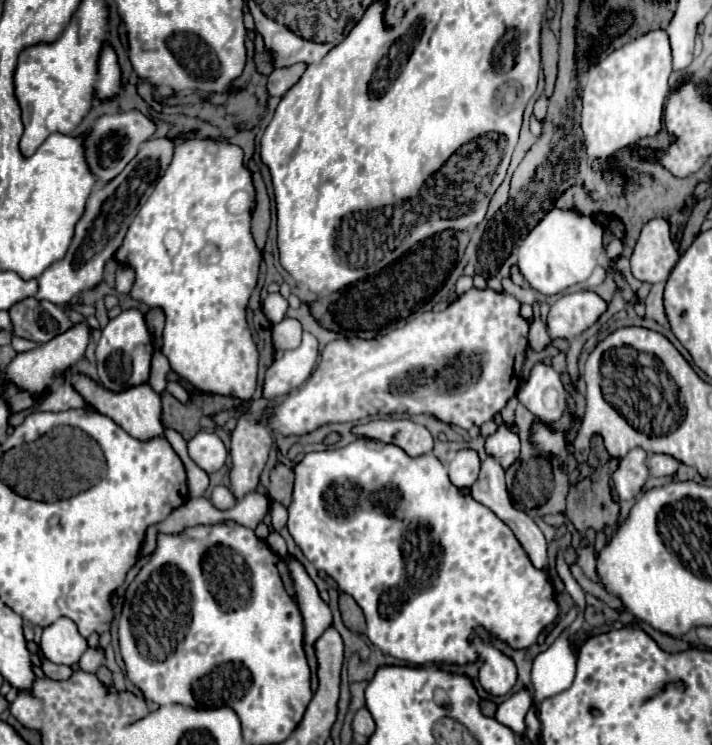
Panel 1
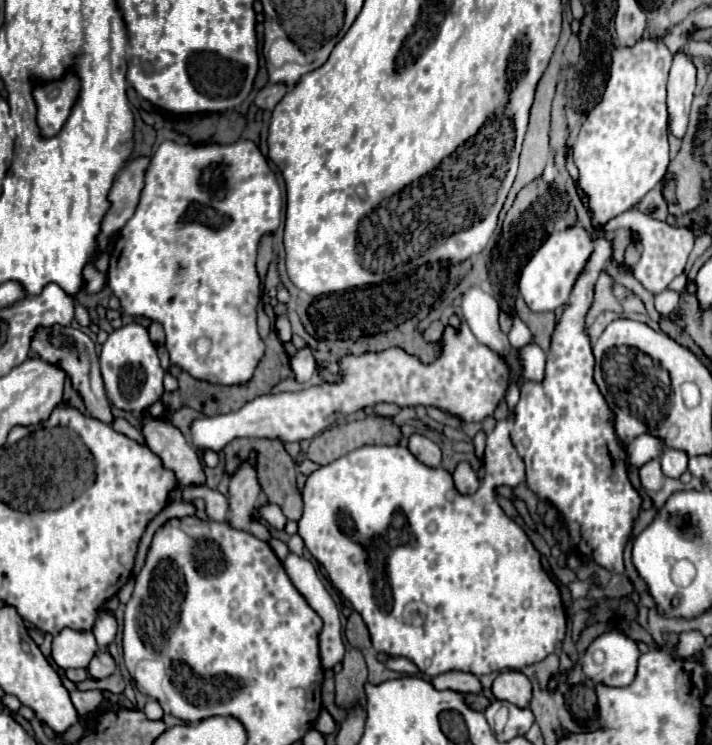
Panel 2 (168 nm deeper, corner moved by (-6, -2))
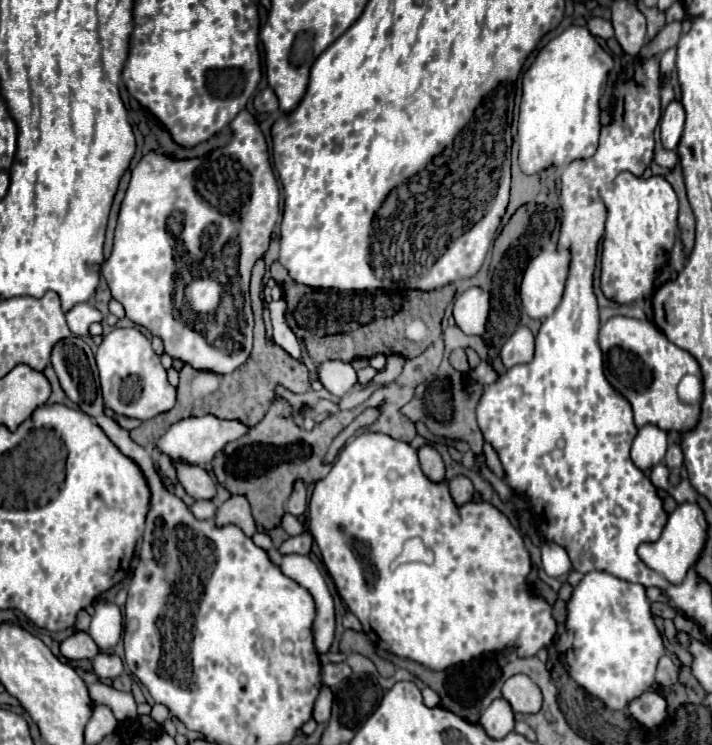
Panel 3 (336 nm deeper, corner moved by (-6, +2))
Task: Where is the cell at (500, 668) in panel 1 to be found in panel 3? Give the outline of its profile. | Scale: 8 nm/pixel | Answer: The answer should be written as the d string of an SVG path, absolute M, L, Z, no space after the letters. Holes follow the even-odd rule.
M516 674L508 678L502 686L502 696L518 714L532 714L538 712L542 706L540 688L526 674Z

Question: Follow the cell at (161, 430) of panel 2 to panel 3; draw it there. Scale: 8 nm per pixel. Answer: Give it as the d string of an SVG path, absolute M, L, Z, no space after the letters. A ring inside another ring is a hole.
M174 462L174 468L176 468L176 480L184 486L184 490L192 498L204 500L204 498L214 498L216 496L216 482L210 478L210 474L202 466L176 466L176 462Z

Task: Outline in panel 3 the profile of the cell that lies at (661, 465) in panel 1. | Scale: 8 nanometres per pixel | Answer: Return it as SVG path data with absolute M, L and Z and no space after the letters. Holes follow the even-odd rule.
M678 444L668 446L664 464L666 464L670 470L672 470L672 468L682 468L682 464L684 464L684 454L682 454L682 448L680 448Z

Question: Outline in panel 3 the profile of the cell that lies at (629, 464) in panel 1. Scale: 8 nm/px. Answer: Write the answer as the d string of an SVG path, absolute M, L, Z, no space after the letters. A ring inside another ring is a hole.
M656 464L656 466L652 468L652 474L650 474L652 484L654 484L656 488L666 490L666 488L668 488L668 472L670 472L670 470L668 470L664 464Z

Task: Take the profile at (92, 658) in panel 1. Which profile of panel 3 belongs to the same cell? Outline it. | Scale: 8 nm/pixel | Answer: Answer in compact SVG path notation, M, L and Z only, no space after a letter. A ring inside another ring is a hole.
M100 652L92 660L92 666L94 666L96 676L104 678L104 680L112 680L112 678L122 674L122 660L116 654L110 654L110 652Z

